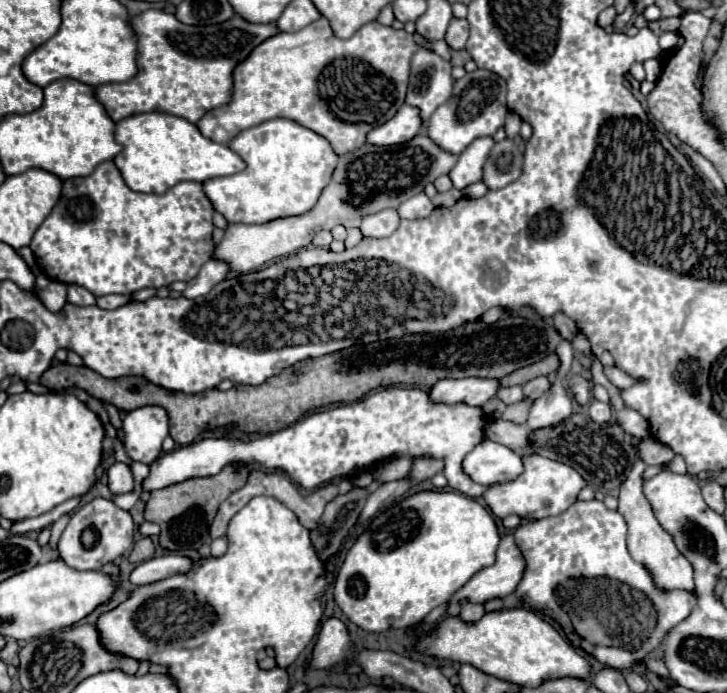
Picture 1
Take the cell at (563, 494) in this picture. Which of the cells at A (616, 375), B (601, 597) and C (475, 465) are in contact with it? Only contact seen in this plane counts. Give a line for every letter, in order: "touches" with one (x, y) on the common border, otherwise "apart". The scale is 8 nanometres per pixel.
A: apart
B: touches (551, 516)
C: touches (510, 480)

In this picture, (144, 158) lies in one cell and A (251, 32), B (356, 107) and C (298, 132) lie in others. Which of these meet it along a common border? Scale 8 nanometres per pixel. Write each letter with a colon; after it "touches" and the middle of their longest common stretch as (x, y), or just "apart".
A: touches (158, 111)
B: touches (209, 138)
C: touches (230, 174)

